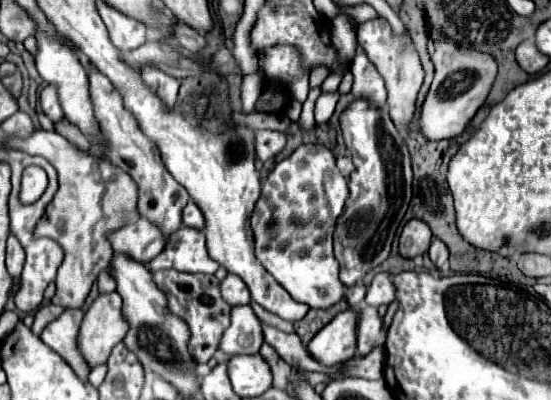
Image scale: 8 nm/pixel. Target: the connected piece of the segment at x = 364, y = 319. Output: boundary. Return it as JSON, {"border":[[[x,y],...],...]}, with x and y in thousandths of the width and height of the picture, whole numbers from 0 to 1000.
{"border":[[[657,763],[650,773],[650,803],[646,803],[646,873],[653,888],[664,888],[675,868],[693,863],[701,848],[701,833],[693,828],[693,798],[682,783],[682,768]]]}

